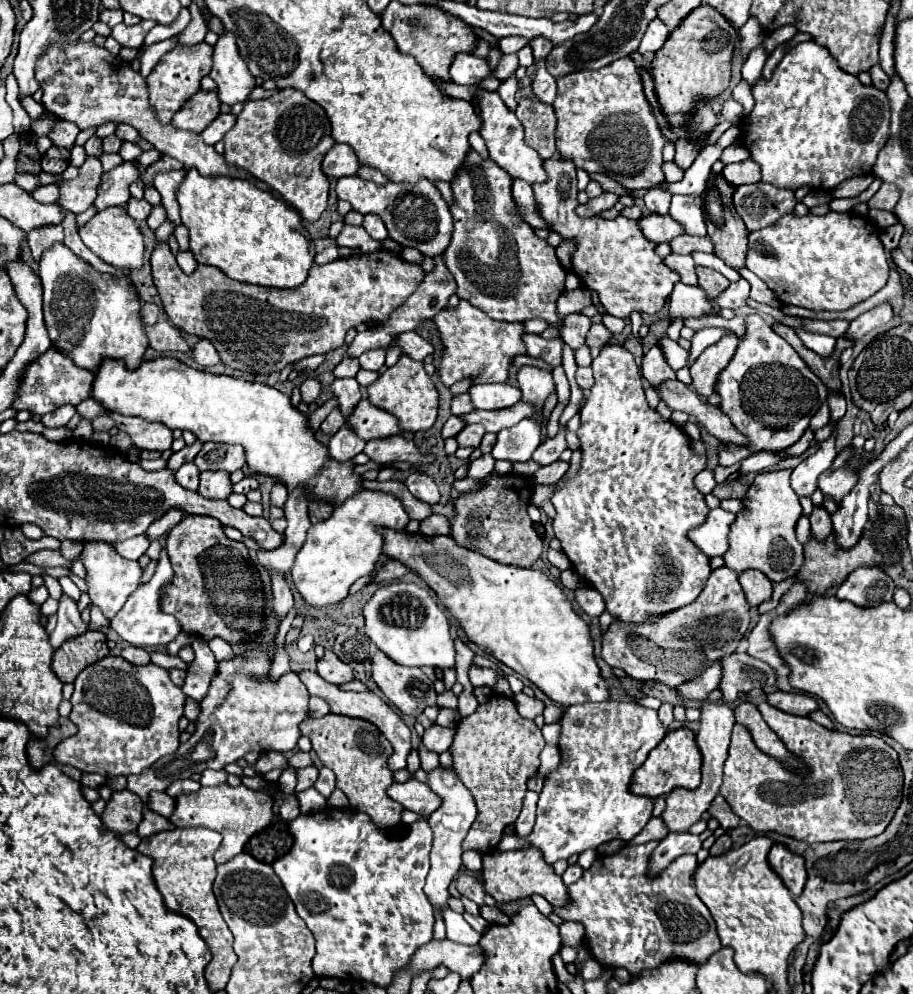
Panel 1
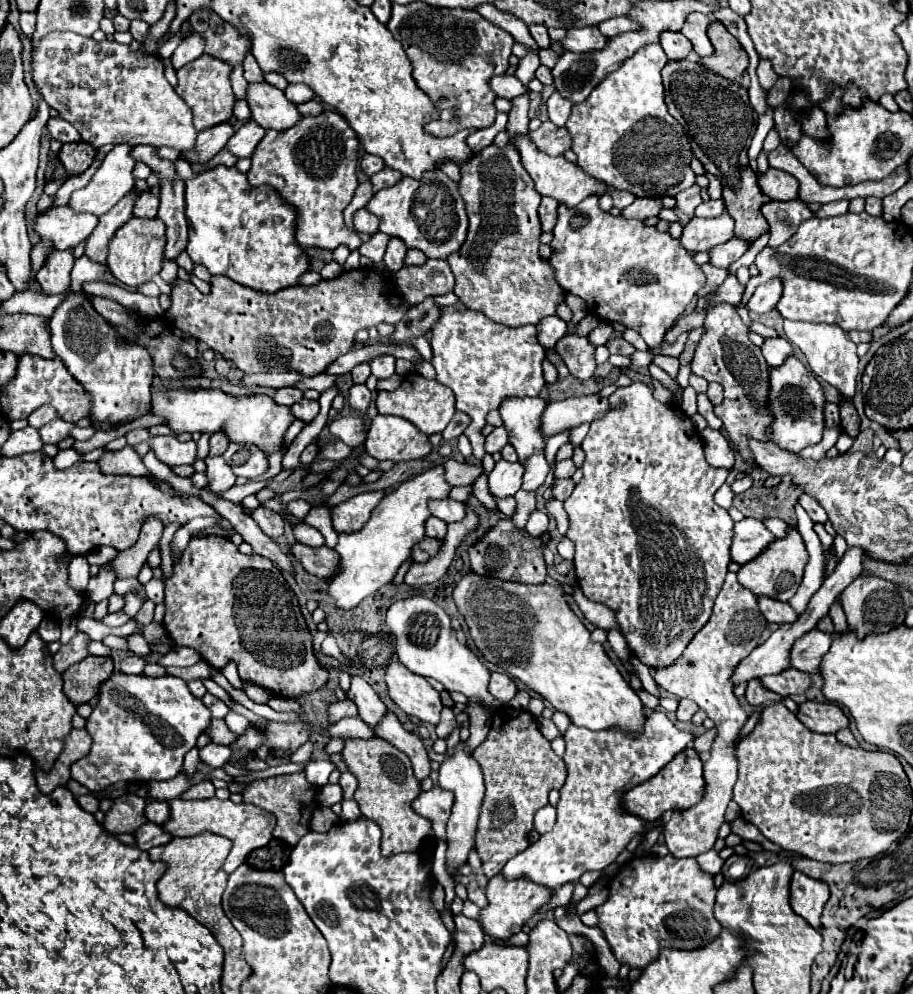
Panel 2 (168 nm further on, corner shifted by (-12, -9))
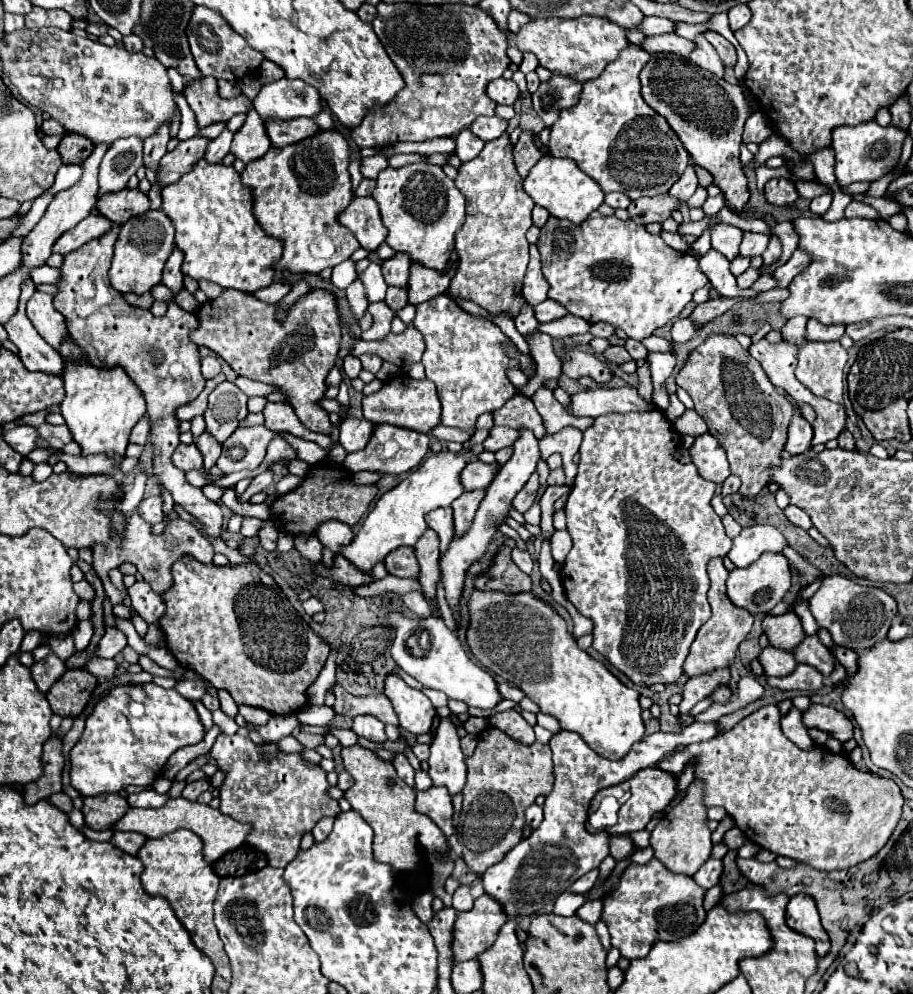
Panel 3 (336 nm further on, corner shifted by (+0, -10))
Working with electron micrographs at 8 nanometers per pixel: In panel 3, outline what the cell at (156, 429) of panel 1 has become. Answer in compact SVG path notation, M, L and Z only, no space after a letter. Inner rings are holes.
M180 443L176 451L172 453L172 463L182 469L182 471L192 471L192 469L202 469L202 453L194 443L184 445Z

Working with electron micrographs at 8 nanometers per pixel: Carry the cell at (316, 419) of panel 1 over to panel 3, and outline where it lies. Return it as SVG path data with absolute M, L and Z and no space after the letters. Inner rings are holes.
M266 469L264 473L260 473L260 475L256 475L254 479L252 479L252 483L250 483L250 487L244 491L244 495L240 497L240 501L248 501L254 493L260 493L262 489L266 489L270 483L272 483L272 477L274 477L274 471L272 469Z

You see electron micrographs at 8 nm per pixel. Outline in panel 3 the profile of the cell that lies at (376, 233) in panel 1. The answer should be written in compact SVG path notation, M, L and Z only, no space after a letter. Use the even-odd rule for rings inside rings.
M396 253L394 257L382 261L382 275L388 285L408 285L408 267L410 257Z

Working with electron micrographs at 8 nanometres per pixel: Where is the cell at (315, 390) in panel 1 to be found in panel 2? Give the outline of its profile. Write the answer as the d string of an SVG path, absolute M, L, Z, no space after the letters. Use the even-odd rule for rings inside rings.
M302 398L302 400L298 400L296 404L292 404L290 410L294 412L294 418L296 418L296 420L302 420L302 422L310 424L310 422L318 416L318 412L320 412L320 404L314 402L314 400L306 400L306 398Z

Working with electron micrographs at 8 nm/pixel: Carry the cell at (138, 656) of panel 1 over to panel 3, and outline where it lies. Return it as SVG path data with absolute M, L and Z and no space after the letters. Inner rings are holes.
M96 657L96 659L90 659L84 669L94 673L98 679L110 679L110 677L114 677L116 661L114 659L100 659L100 657Z

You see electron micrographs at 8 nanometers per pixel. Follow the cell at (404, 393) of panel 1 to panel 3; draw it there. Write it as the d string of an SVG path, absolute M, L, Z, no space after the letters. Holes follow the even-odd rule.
M408 375L390 377L378 393L372 393L362 399L362 409L364 417L376 425L390 423L390 425L400 425L404 429L414 429L418 433L428 433L430 429L434 429L440 423L440 411L442 411L434 383L428 379L416 381Z

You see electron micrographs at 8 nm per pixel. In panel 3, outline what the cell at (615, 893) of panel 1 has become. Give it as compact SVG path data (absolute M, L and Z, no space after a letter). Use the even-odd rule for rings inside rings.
M656 857L646 865L630 863L622 873L618 885L604 895L602 917L610 931L612 947L626 959L646 957L656 941L676 941L690 937L706 919L702 907L704 889L694 883L692 877L682 873L670 873Z

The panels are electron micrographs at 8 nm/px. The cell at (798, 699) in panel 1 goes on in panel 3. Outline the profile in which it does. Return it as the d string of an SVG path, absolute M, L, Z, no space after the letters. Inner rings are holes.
M812 703L804 713L802 713L802 723L808 727L808 729L812 729L812 727L816 727L816 729L820 729L820 731L826 731L826 733L830 733L832 737L836 737L838 741L848 741L848 739L852 739L852 723L850 723L850 719L844 715L844 713L840 713L840 711L836 711L836 709L832 709L832 707L826 707L826 705L816 705L816 703Z

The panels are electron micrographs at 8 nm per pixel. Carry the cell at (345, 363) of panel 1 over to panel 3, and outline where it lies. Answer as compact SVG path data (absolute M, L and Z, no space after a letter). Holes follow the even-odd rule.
M348 355L348 357L344 359L344 373L346 373L350 379L354 379L354 377L356 377L360 371L362 371L360 359L354 359L352 355Z

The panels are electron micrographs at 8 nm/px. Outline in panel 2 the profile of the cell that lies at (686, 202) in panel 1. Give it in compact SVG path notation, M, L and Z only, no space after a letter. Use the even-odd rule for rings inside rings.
M710 200L710 202L702 202L696 208L696 216L704 216L704 218L714 218L720 216L724 212L724 200Z

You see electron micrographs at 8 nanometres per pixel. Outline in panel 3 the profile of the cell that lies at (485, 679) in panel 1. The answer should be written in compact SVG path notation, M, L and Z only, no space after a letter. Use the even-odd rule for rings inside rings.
M498 683L498 693L504 697L504 699L512 699L512 701L520 701L524 697L524 693L518 689L518 687L510 687L506 683Z

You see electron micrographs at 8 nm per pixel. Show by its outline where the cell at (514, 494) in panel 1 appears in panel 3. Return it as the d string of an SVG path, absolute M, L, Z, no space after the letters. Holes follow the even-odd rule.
M500 545L492 567L488 571L474 577L474 587L482 591L504 591L504 593L520 593L530 591L530 575L522 573L516 563L510 559L510 547Z

